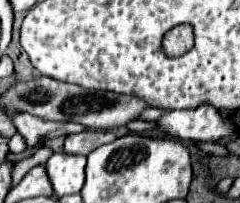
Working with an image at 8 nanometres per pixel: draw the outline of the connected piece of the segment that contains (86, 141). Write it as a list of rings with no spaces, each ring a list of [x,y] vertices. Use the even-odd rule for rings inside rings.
[[[85,130],[81,134],[71,134],[71,136],[65,138],[65,152],[87,156],[91,150],[95,150],[97,146],[107,144],[111,140],[115,140],[113,132],[107,132],[107,130]]]

